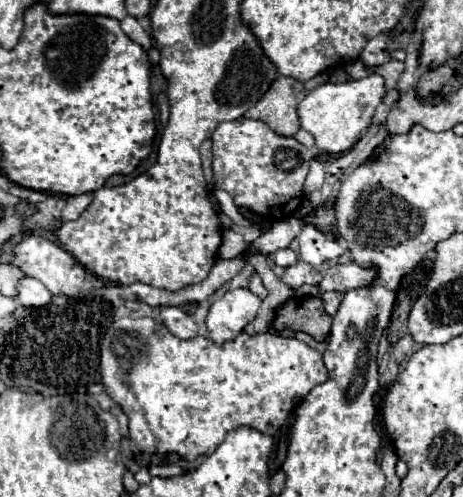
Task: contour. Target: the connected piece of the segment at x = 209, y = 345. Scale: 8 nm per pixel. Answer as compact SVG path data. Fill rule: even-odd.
M152 318L114 320L102 340L100 368L102 384L114 402L124 408L130 420L130 438L138 448L150 454L176 452L186 460L212 454L222 444L224 436L238 426L276 434L294 406L298 406L314 386L328 380L322 354L298 338L284 338L272 332L254 336L242 332L234 342L218 348L212 340L202 336L180 340Z

